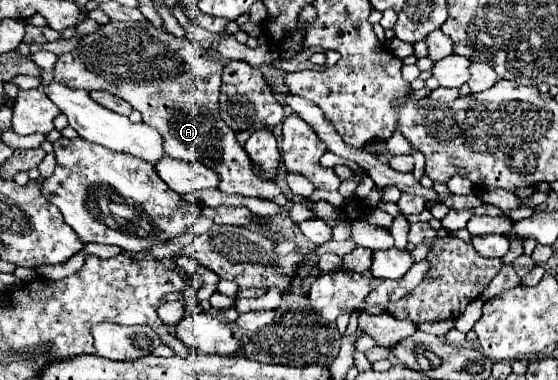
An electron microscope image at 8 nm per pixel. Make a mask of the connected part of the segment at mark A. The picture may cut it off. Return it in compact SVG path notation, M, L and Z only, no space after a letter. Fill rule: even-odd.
M111 21L105 27L81 39L73 53L61 55L57 59L55 81L75 89L107 91L115 97L125 99L129 105L133 105L133 109L137 109L143 115L143 121L149 127L155 127L161 133L163 149L169 157L189 161L189 163L201 163L213 169L219 175L219 185L217 185L219 191L229 195L237 193L243 197L271 199L279 195L281 189L277 187L275 181L261 181L259 177L261 171L253 167L251 159L237 143L235 133L219 117L219 87L221 87L223 67L225 65L219 59L215 59L207 49L199 47L189 39L177 39L169 33L163 33L157 27L153 27L149 21L143 21L143 23Z

